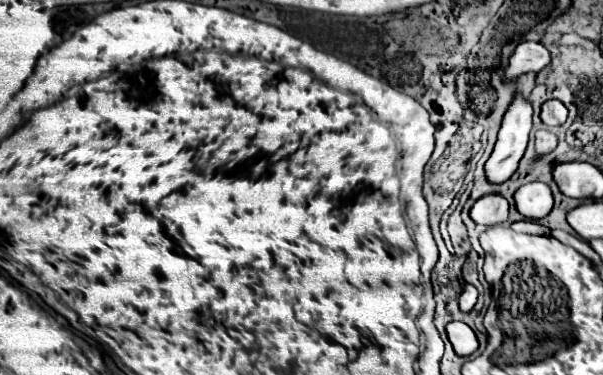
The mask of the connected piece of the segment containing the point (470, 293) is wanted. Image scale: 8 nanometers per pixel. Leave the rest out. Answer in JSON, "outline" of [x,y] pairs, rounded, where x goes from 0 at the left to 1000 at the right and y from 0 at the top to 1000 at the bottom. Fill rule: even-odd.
{"outline":[[[771,760],[768,781],[761,792],[761,824],[774,835],[774,829],[781,829],[788,819],[788,808],[791,808],[791,771],[784,760]]]}

